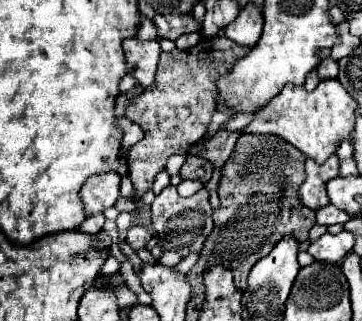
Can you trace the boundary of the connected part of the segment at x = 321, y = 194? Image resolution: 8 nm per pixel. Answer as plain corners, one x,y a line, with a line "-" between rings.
336,155
328,157
328,161
322,165
318,165
314,159
306,159
306,181
298,189
302,205
306,205
308,209
320,209
328,205
330,201
326,195
326,181
338,175
340,175
340,163

